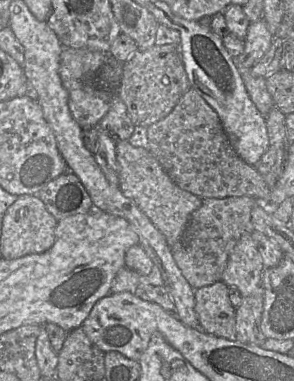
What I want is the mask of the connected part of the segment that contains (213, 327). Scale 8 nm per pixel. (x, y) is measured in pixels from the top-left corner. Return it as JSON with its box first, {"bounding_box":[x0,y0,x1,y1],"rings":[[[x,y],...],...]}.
{"bounding_box":[195,281,235,340],"rings":[[[223,281],[195,290],[195,312],[199,328],[204,332],[229,340],[235,339],[235,311]]]}

